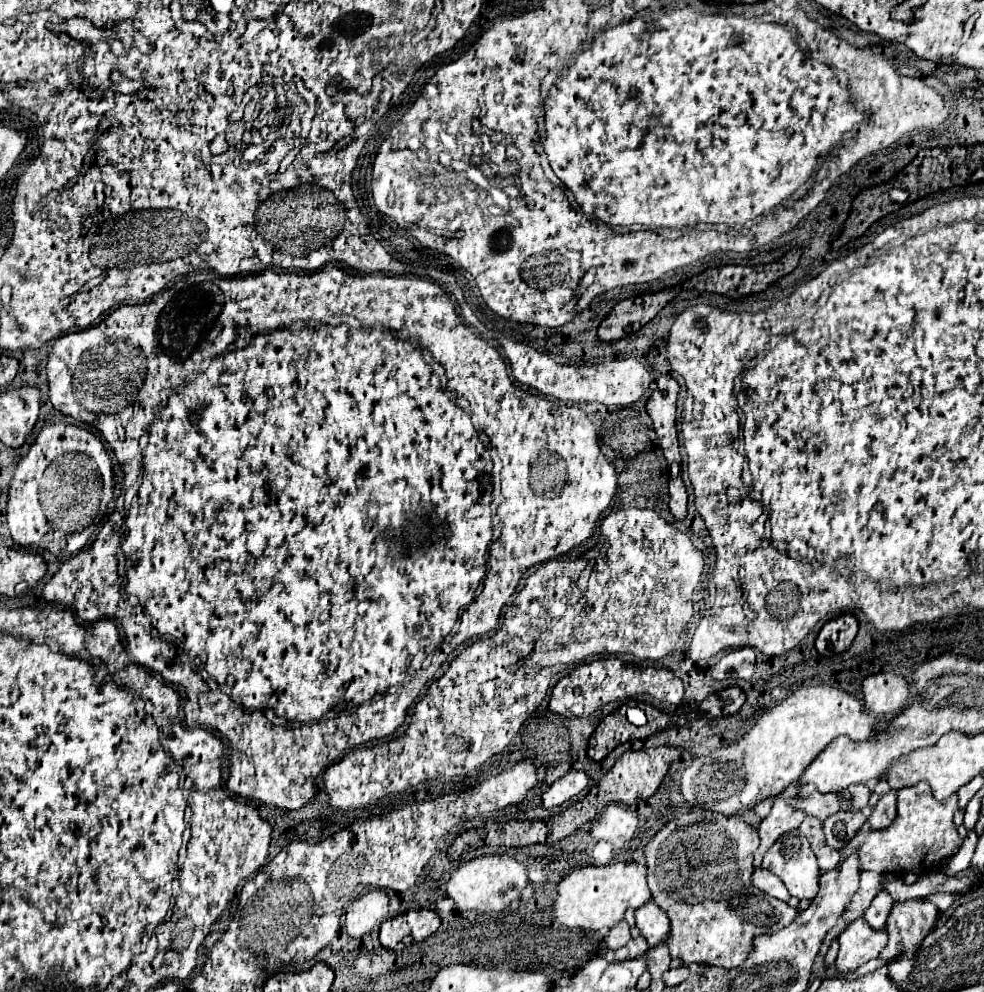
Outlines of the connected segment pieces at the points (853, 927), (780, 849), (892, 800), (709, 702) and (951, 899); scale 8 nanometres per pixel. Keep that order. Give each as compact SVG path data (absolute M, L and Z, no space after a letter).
M860 917L852 921L850 927L846 927L846 931L840 935L840 951L834 967L838 973L856 971L866 961L878 957L884 945L886 945L886 931L870 929L870 925Z
M788 831L766 851L762 867L782 879L792 897L814 899L818 893L818 859L800 831Z
M888 793L884 795L876 807L872 807L872 815L868 819L870 829L878 831L878 829L886 829L890 827L890 823L896 819L896 793Z
M728 687L720 693L714 693L710 695L706 701L704 701L704 711L708 717L722 717L722 715L732 715L736 713L746 701L746 695L740 687Z
M936 893L936 895L930 895L930 899L932 899L942 911L946 911L946 909L950 909L952 905L958 903L958 893Z

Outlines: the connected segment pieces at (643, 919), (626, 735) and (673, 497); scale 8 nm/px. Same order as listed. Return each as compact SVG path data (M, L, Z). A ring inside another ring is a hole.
M654 901L646 903L636 911L636 927L650 947L656 947L670 935L670 919Z
M628 705L618 707L614 713L604 717L598 729L594 731L590 739L590 747L588 747L588 755L594 761L600 761L600 757L606 757L606 753L610 753L620 743L634 741L634 739L646 739L644 727L636 727L628 723L626 709Z
M670 491L670 511L676 519L686 517L686 501L688 501L686 491Z

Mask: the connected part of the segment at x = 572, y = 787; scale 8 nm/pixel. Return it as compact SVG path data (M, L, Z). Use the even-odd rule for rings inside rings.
M570 771L566 773L562 779L558 779L552 787L546 789L546 793L542 795L542 803L546 809L554 809L564 805L566 801L570 801L572 797L576 797L578 793L582 793L588 785L588 775L582 771Z

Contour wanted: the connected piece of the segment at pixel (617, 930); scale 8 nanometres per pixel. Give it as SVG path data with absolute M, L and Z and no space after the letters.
M620 921L616 927L610 929L610 933L608 933L608 937L606 937L606 943L608 943L608 949L616 951L616 949L624 947L630 939L632 939L632 937L630 937L630 927L628 927L628 923L626 923L626 921Z

